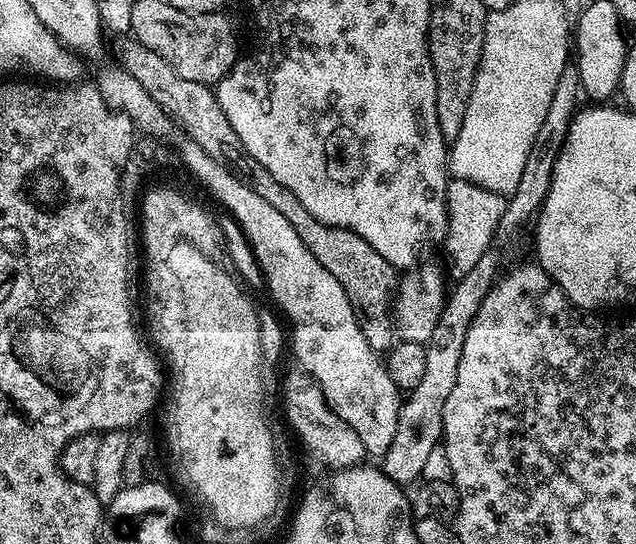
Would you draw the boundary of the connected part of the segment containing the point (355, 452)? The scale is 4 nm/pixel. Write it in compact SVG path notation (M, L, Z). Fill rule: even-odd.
M294 371L287 377L281 389L281 405L287 408L286 424L295 428L295 433L304 441L306 448L318 454L322 454L325 463L335 471L347 469L350 465L358 465L364 460L365 450L361 443L361 435L345 423L333 410L331 405L323 397L319 385L315 384L313 378L308 377L302 371Z

